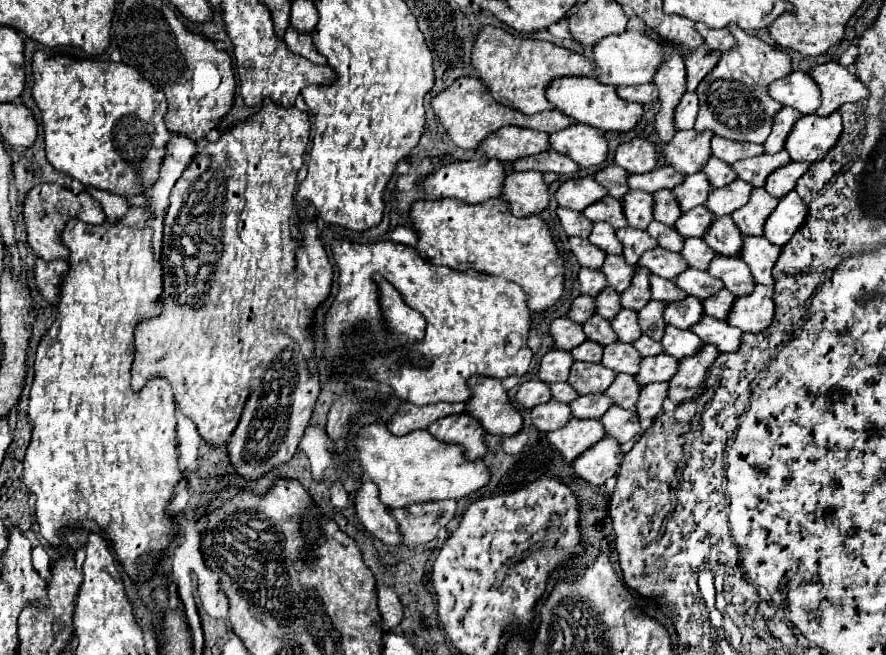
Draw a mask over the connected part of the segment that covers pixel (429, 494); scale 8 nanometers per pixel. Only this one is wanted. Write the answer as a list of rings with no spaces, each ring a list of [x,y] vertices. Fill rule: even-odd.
[[[370,424],[360,430],[360,436],[356,438],[356,446],[360,452],[362,470],[380,488],[380,500],[388,508],[402,508],[402,506],[410,506],[424,500],[460,500],[484,488],[490,482],[490,470],[482,460],[472,460],[472,462],[466,460],[462,446],[440,442],[430,432],[424,432],[424,430],[410,432],[406,436],[394,436],[392,432],[388,432],[386,426]]]

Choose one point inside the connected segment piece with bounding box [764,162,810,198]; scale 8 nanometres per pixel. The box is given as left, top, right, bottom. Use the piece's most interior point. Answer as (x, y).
(779, 183)

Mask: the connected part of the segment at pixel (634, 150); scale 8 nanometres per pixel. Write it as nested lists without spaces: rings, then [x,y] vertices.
[[[634,138],[632,142],[620,144],[616,150],[614,162],[628,170],[630,174],[642,174],[650,172],[660,160],[660,152],[656,146],[644,138]]]

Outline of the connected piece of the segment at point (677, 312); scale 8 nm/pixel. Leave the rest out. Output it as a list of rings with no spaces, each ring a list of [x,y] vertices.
[[[688,296],[686,300],[668,304],[668,308],[664,310],[664,318],[668,324],[680,328],[680,330],[688,330],[694,324],[698,324],[698,320],[702,320],[704,308],[702,308],[702,300]]]

